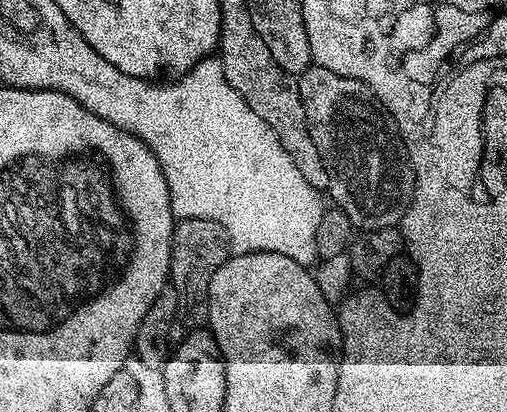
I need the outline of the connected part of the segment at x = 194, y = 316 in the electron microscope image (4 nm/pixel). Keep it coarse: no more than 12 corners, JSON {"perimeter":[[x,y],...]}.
{"perimeter":[[176,222],[169,286],[187,329],[208,322],[211,278],[228,257],[227,231]]}

